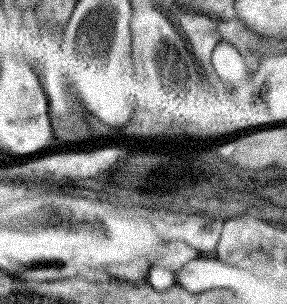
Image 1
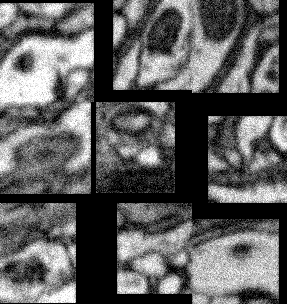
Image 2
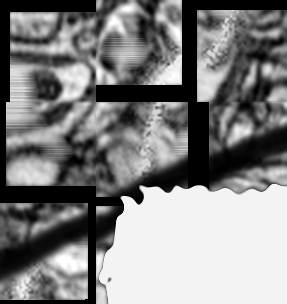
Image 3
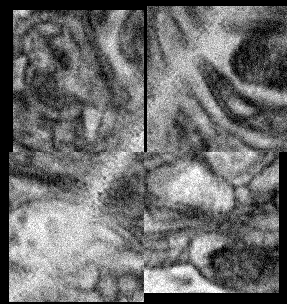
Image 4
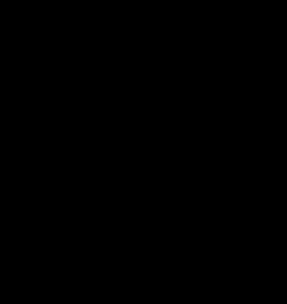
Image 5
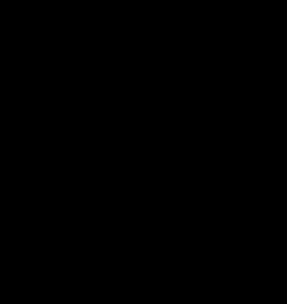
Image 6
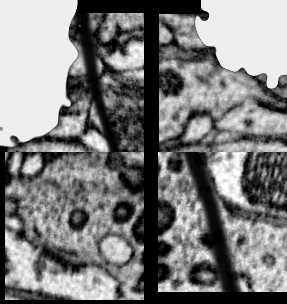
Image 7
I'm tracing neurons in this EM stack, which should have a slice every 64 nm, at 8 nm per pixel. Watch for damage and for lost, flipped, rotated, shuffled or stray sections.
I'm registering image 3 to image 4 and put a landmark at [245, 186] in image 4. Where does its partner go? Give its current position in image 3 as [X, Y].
[11, 230]

